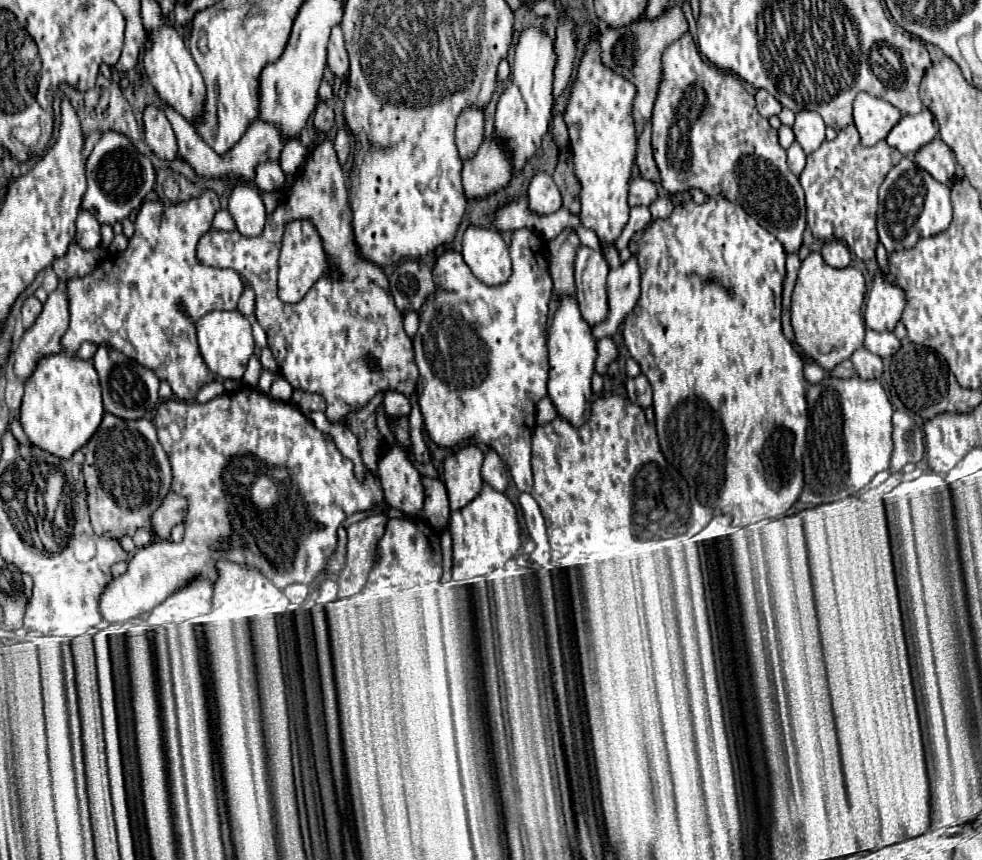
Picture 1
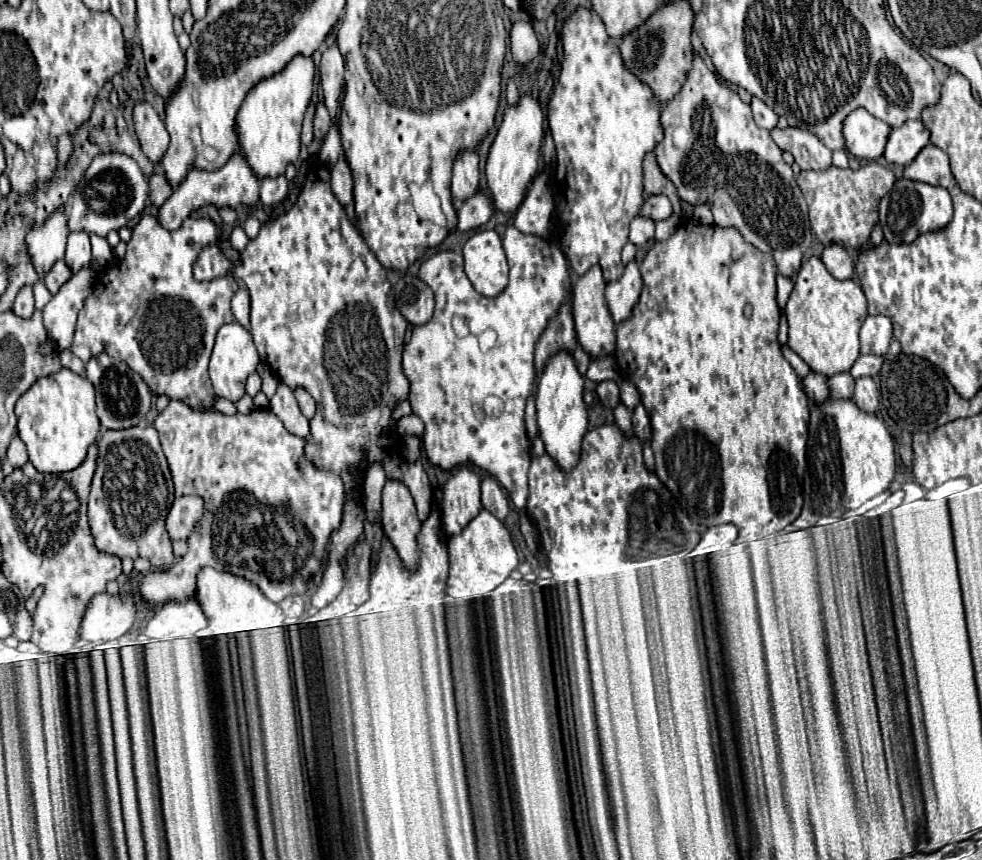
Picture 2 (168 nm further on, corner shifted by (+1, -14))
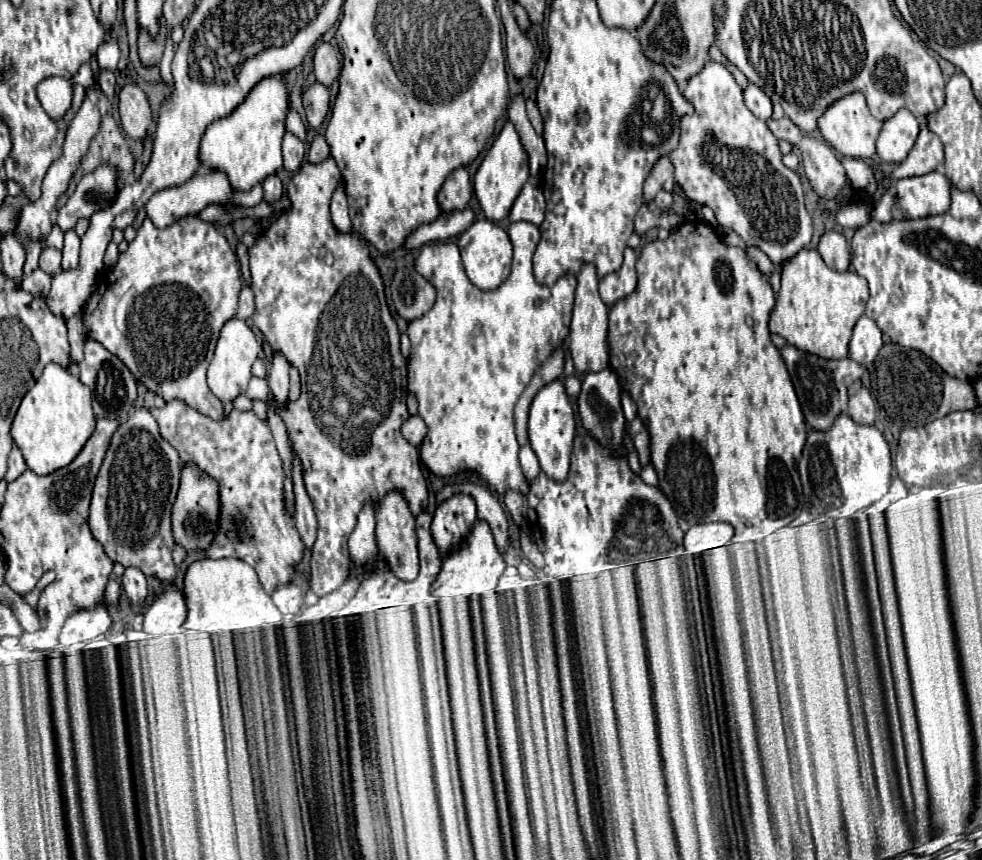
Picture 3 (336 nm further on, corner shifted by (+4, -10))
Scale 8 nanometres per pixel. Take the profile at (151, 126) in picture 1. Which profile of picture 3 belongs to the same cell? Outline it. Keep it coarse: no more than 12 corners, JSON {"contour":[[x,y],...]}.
{"contour":[[136,84],[118,94],[120,124],[144,140],[152,124],[146,94]]}

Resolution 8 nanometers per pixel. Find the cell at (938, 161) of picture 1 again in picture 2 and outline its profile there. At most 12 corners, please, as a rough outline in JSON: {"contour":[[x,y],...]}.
{"contour":[[933,144],[903,176],[941,188],[953,180],[947,154]]}

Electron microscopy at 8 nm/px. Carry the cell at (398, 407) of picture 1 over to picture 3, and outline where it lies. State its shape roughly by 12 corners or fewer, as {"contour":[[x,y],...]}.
{"contour":[[410,416],[402,424],[402,436],[420,446],[426,424],[420,416]]}

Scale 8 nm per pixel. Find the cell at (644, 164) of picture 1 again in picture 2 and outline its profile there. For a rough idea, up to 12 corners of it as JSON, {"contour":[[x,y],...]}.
{"contour":[[653,152],[643,160],[647,196],[665,194],[681,216],[681,200],[673,182],[659,170]]}

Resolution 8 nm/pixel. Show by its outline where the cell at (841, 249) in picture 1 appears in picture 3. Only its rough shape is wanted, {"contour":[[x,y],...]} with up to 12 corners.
{"contour":[[836,230],[820,238],[818,252],[828,268],[850,266],[850,248]]}

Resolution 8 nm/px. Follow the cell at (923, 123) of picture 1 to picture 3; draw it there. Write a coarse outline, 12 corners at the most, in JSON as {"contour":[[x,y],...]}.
{"contour":[[902,108],[884,122],[878,156],[900,164],[918,138],[918,122]]}

